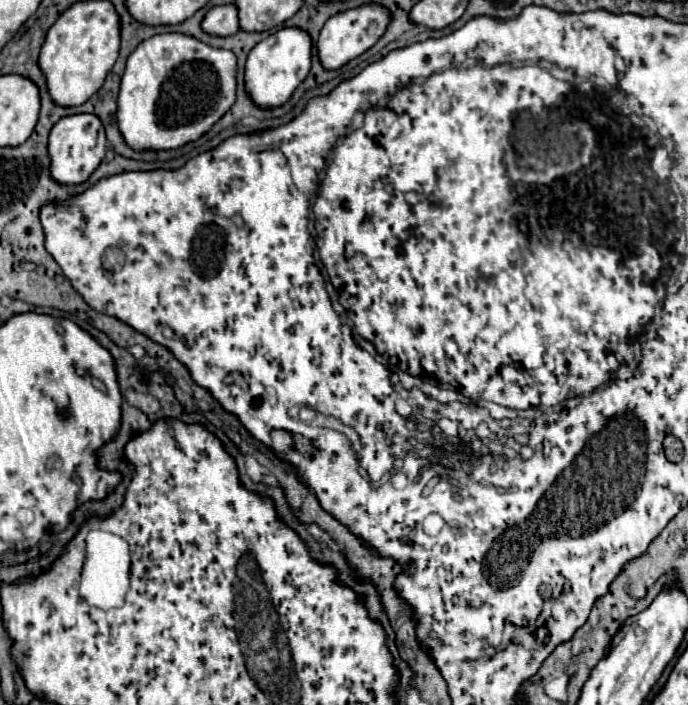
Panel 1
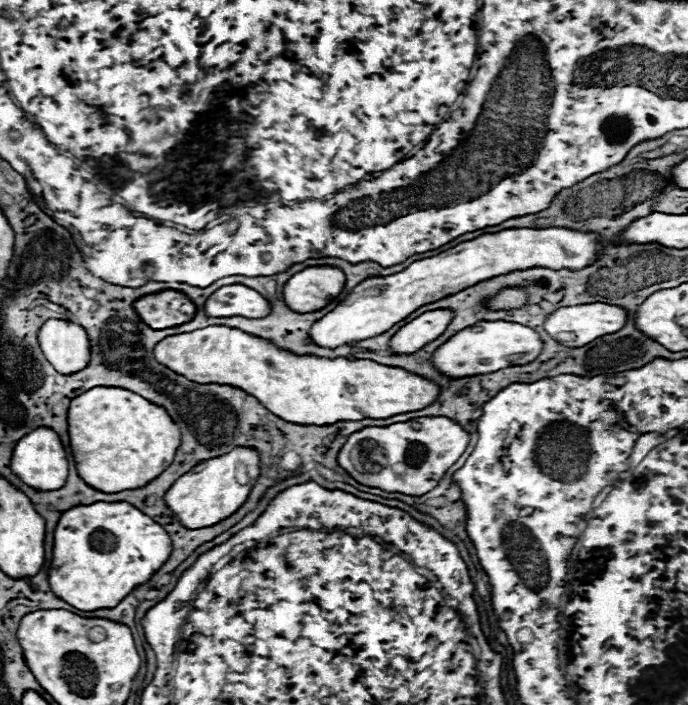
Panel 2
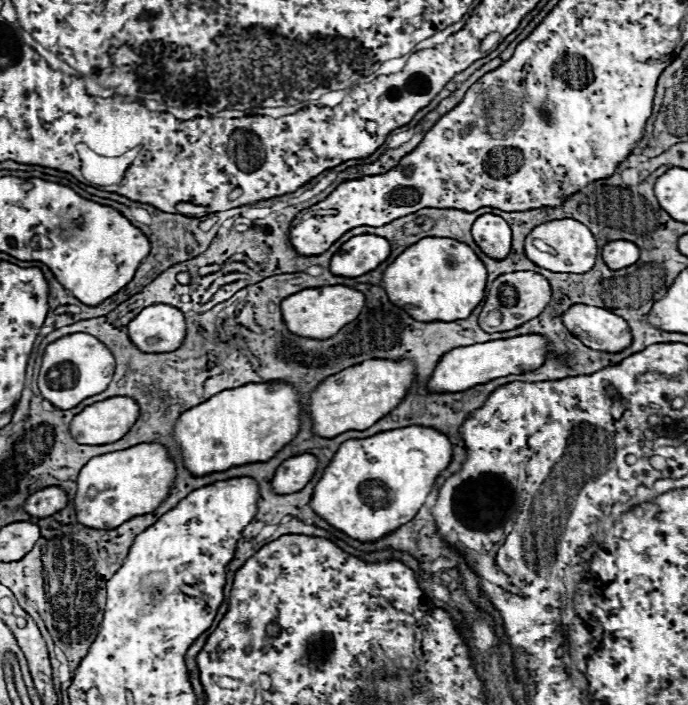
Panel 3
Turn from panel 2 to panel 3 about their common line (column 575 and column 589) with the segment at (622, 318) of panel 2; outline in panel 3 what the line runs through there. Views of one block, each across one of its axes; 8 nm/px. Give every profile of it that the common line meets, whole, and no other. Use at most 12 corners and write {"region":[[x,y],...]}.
{"region":[[576,304],[562,314],[588,348],[622,352],[628,322],[604,308]]}

